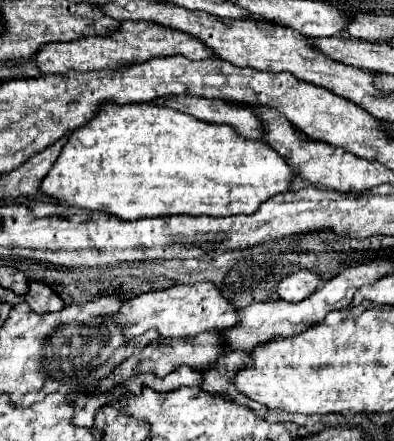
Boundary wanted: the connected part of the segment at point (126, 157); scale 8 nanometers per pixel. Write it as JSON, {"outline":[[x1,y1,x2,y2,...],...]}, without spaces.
{"outline":[[106,102,106,106,102,106,102,110,98,110,98,114,94,114,94,118,90,122,86,122,84,126,72,130,68,134,68,140,58,156,58,160,52,164,50,172,44,176,42,186,40,186,40,196,48,196,54,202,60,204,68,204,74,208,86,208,86,210,98,210,110,216,116,216,124,222,134,222,140,218,154,218,154,216,172,216,172,214,190,214,190,216,234,216,234,214,254,214,258,210,258,206,272,198,278,192,286,192,290,188,290,182,294,180,294,170,282,160,282,156,278,156,268,144,262,142,254,142,254,140,246,140,240,138,230,126,218,126,218,124,208,124,202,120,196,120,194,116,186,116,178,110,170,110,168,106,156,106,156,104,122,104,118,106,116,102]]}

